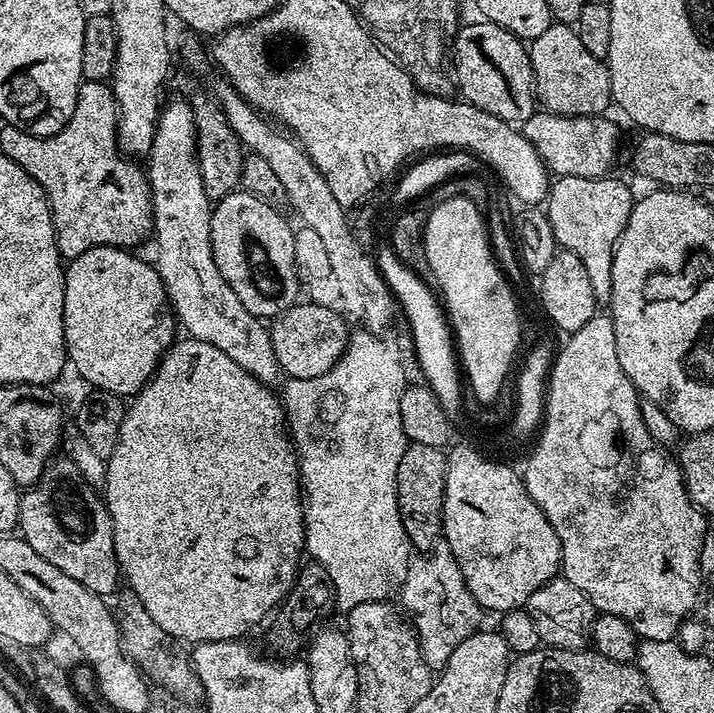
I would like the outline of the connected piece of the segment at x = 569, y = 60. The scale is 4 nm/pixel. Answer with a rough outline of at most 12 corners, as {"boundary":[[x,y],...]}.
{"boundary":[[575,27],[531,41],[536,98],[555,116],[604,116],[608,65]]}

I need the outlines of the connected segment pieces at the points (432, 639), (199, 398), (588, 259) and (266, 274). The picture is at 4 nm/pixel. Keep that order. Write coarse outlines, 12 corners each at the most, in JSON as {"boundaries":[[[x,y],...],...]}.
{"boundaries":[[[446,542],[409,559],[399,607],[433,670],[481,627]],[[180,338],[102,499],[173,641],[239,640],[305,551],[284,405]],[[561,176],[546,197],[557,245],[578,254],[597,305],[634,203],[613,178]],[[243,190],[211,211],[214,262],[250,314],[297,303],[295,231]]]}

